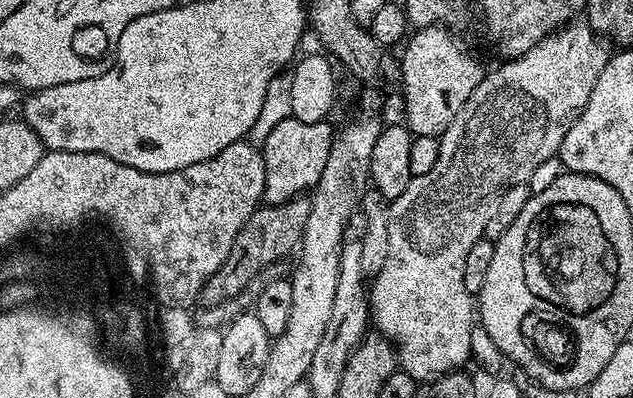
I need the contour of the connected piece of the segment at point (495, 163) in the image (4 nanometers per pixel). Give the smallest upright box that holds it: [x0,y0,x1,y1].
[368,21,612,381]

